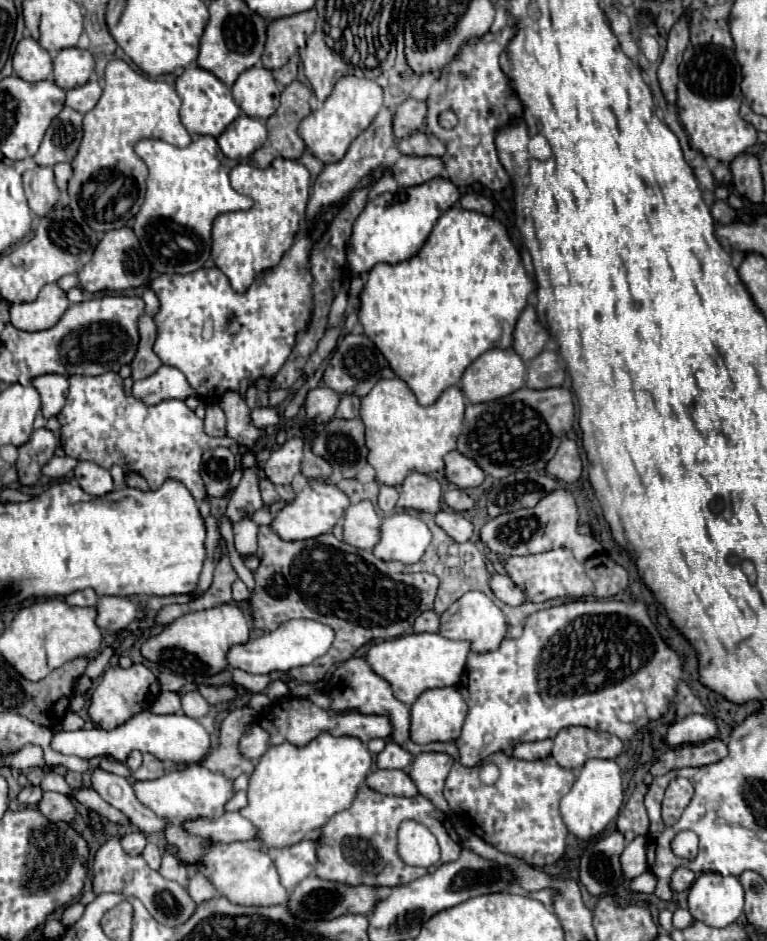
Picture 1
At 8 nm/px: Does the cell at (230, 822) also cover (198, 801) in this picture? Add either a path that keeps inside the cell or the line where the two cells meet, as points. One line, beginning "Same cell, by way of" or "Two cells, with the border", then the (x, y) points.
Two cells, with the border (208, 845), (203, 836), (190, 832), (188, 824), (202, 818), (219, 819), (226, 812)

